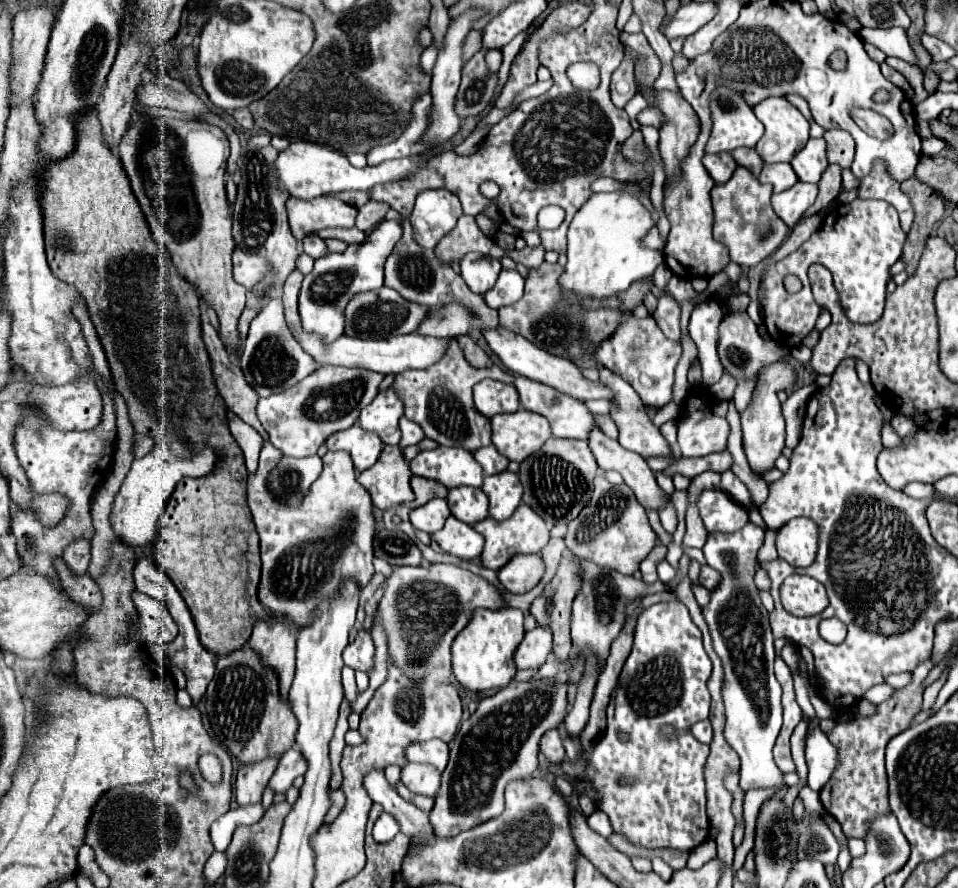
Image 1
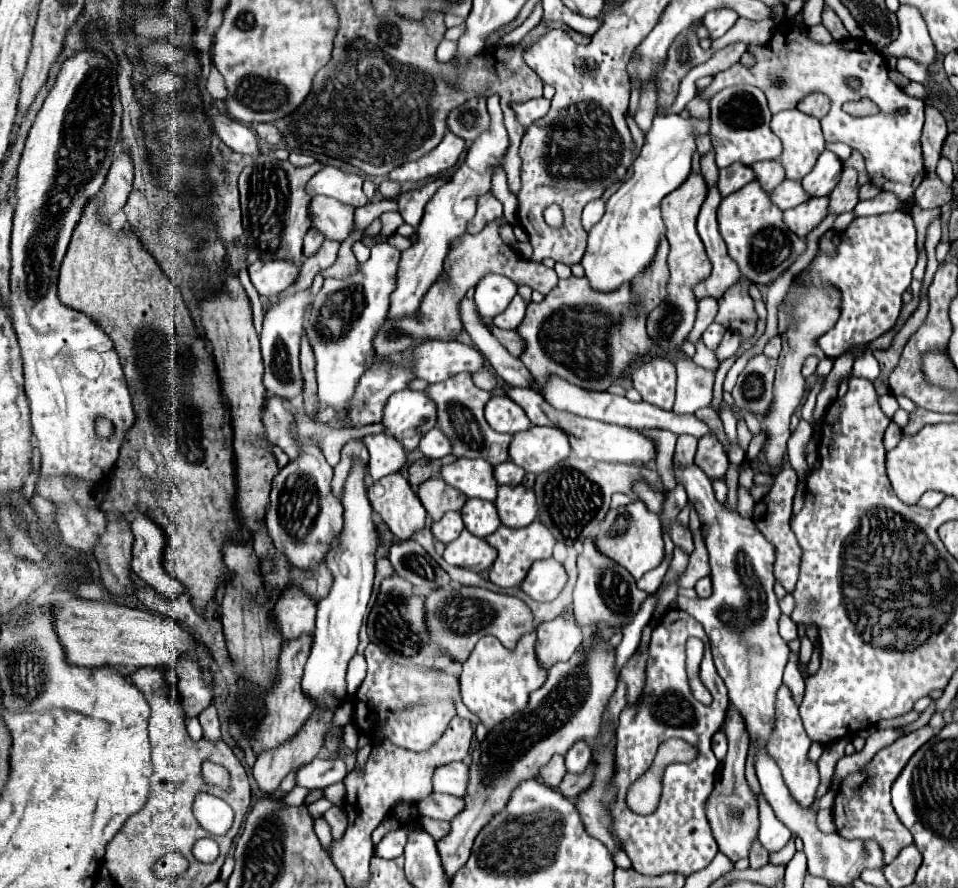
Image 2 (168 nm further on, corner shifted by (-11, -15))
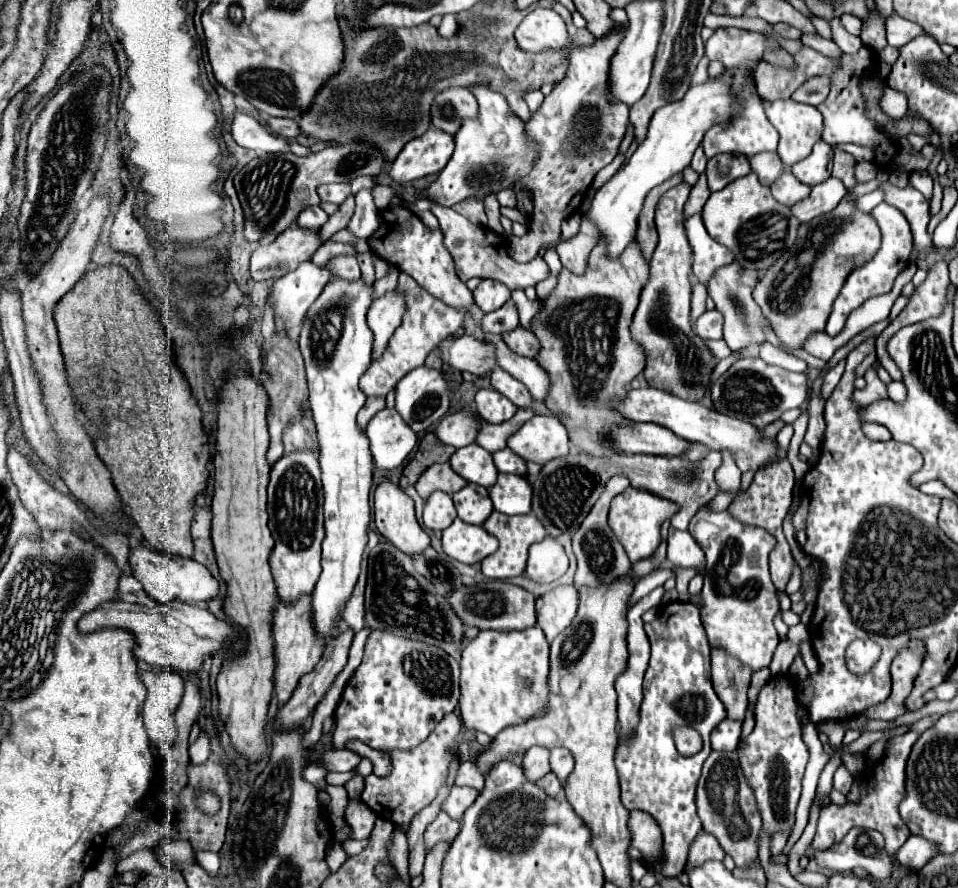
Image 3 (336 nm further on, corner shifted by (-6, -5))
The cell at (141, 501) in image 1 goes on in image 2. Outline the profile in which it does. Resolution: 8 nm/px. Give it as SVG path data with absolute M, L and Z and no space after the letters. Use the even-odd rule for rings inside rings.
M137 511L135 519L131 521L131 533L135 537L131 569L167 599L177 599L181 593L185 593L181 583L171 577L161 563L165 531L161 531L153 519L145 517L145 511Z

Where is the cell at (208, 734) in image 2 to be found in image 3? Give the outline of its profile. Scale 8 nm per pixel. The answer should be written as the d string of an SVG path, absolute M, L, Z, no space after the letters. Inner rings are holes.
M200 733L200 737L198 737L198 741L194 743L194 745L190 745L190 759L192 759L192 765L198 765L198 763L204 763L206 759L208 759L208 755L210 755L210 739L204 735L204 733Z

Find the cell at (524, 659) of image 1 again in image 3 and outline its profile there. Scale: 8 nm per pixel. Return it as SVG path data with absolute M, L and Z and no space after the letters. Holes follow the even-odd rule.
M558 585L550 593L536 599L538 627L552 641L574 619L578 609L578 591L574 585Z

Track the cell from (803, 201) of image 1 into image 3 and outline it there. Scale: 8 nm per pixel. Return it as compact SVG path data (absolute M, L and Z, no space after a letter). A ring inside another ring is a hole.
M830 177L824 183L814 185L810 197L804 199L804 201L800 201L800 203L796 203L792 207L792 213L802 223L812 221L814 217L832 211L846 193L848 193L848 189L844 187L844 183L842 181L836 181L836 177Z

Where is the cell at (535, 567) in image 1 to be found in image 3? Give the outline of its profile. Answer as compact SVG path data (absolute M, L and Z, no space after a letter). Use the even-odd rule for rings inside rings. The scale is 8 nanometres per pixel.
M544 537L544 541L532 545L526 565L526 575L538 583L552 583L560 579L568 569L568 555L564 547L552 539Z

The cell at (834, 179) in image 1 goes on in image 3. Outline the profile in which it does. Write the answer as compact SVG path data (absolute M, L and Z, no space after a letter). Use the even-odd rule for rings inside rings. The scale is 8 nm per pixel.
M834 147L834 171L832 171L832 175L838 177L846 185L846 189L852 189L856 185L854 167L856 167L856 159L850 153Z

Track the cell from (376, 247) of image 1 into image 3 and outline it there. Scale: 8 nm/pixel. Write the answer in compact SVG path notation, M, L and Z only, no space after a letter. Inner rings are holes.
M332 279L324 293L310 305L308 319L300 331L300 351L306 363L306 377L310 389L310 409L316 423L318 435L318 451L320 451L320 469L322 469L322 487L324 487L324 531L326 537L322 541L322 575L312 591L312 619L314 629L320 637L332 639L338 635L336 621L342 617L342 609L352 595L352 589L358 581L362 551L368 541L368 523L370 523L370 487L372 487L372 455L368 449L368 437L358 427L356 415L362 409L366 395L360 391L358 381L362 373L366 373L370 365L372 353L372 331L366 323L366 313L372 303L372 287L360 281Z

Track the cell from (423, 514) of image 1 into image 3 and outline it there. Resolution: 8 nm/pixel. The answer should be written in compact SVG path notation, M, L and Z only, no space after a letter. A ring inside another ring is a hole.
M434 491L424 503L424 513L422 513L424 525L432 531L442 531L454 519L456 519L456 507L452 503L452 497L442 491Z

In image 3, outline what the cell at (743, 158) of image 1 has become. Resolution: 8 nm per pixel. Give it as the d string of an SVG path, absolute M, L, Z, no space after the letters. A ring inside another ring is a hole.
M760 153L750 157L750 167L758 175L762 185L772 185L780 173L784 173L784 165L778 157L778 153Z

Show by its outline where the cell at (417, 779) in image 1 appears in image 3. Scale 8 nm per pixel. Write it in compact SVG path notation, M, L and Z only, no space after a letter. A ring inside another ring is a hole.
M452 787L446 803L442 805L442 811L446 811L452 819L462 819L464 811L476 801L478 791L472 787Z

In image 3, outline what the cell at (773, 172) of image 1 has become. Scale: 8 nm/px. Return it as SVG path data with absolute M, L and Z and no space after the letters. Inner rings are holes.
M786 171L780 179L776 179L770 185L770 189L772 189L774 199L780 201L782 205L788 205L788 207L796 205L798 201L802 201L810 193L810 187L804 185L804 183L800 183L790 171Z

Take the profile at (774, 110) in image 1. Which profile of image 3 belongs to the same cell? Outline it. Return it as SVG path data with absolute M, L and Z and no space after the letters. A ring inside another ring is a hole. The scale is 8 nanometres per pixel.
M778 99L778 101L764 101L766 117L780 133L778 143L778 155L786 167L792 167L794 163L806 159L812 153L812 147L822 137L822 113L814 105L796 103L792 99Z

